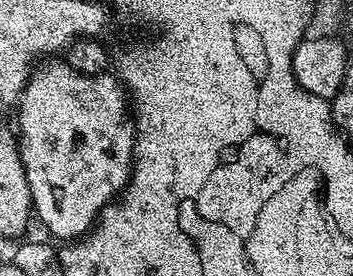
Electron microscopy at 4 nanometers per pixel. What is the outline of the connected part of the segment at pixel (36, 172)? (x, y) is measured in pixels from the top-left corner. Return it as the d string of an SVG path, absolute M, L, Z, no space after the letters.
M62 58L47 59L31 71L26 88L16 101L16 139L34 203L33 215L42 219L55 241L73 242L94 227L102 209L130 181L136 133L128 111L128 93L117 75L85 76L65 59L58 59Z

